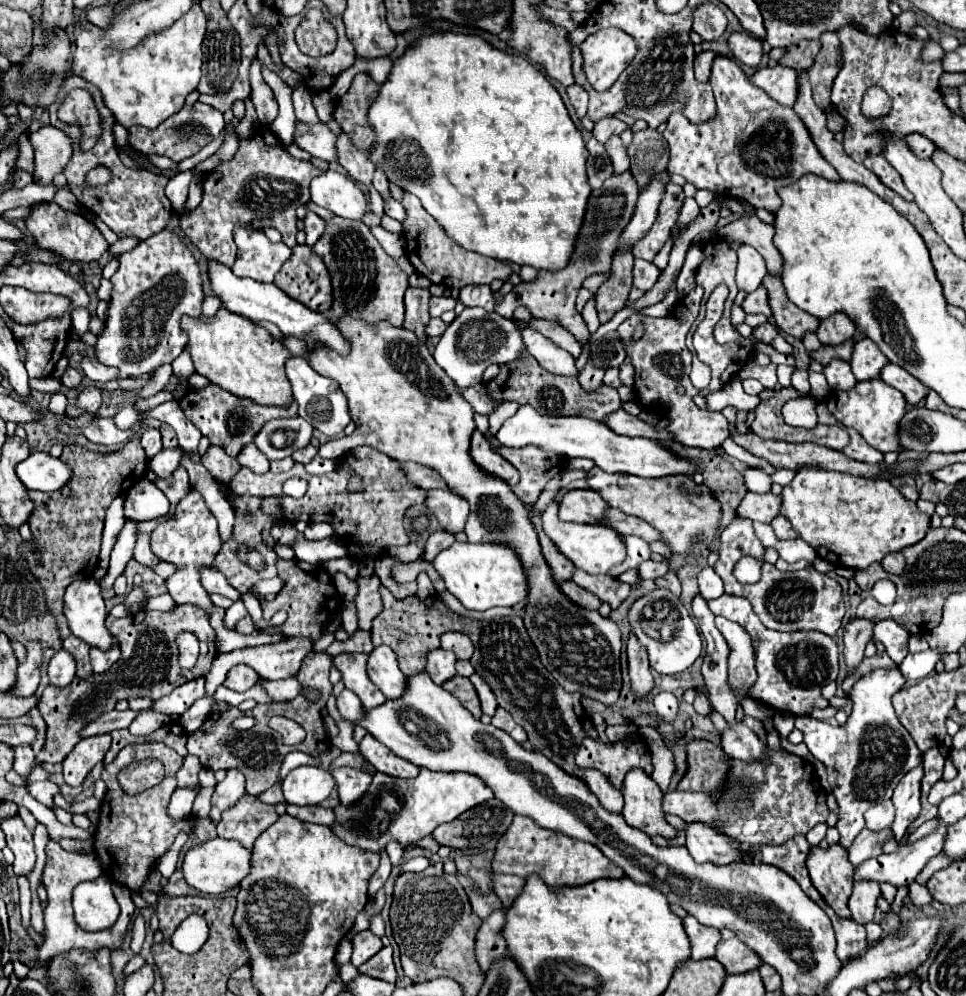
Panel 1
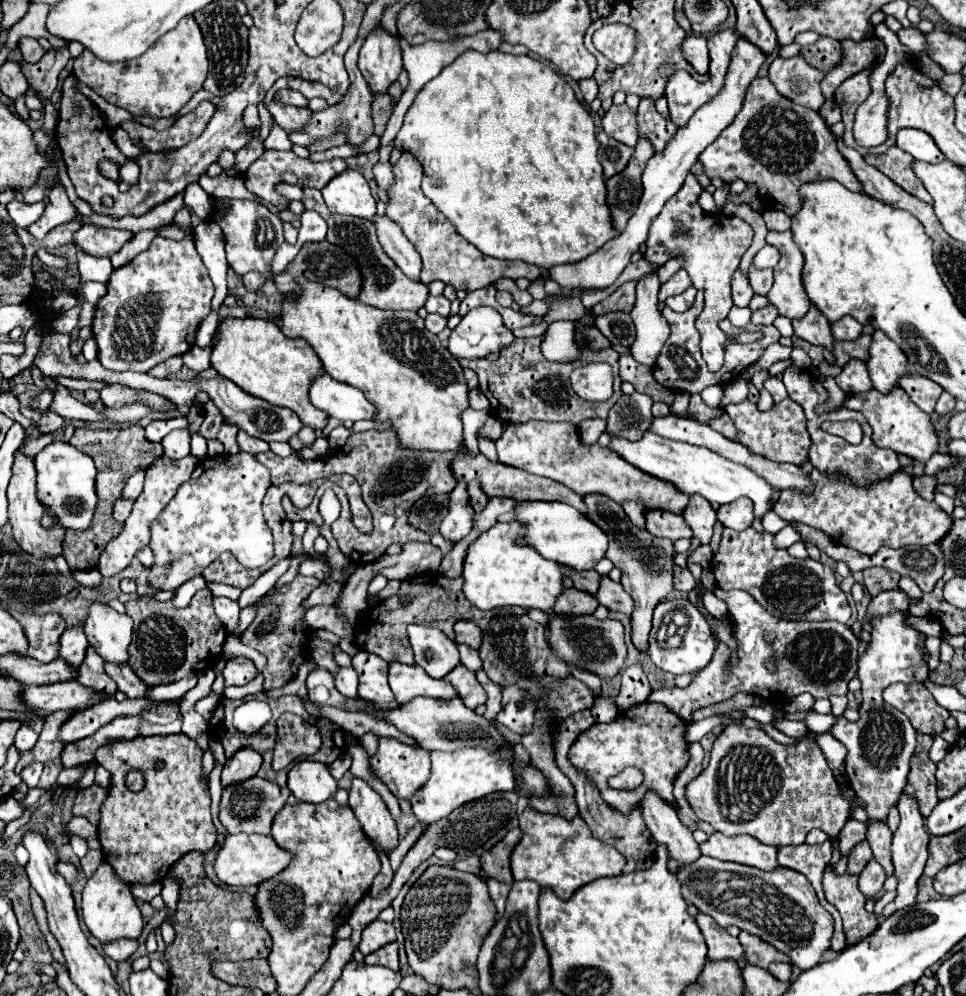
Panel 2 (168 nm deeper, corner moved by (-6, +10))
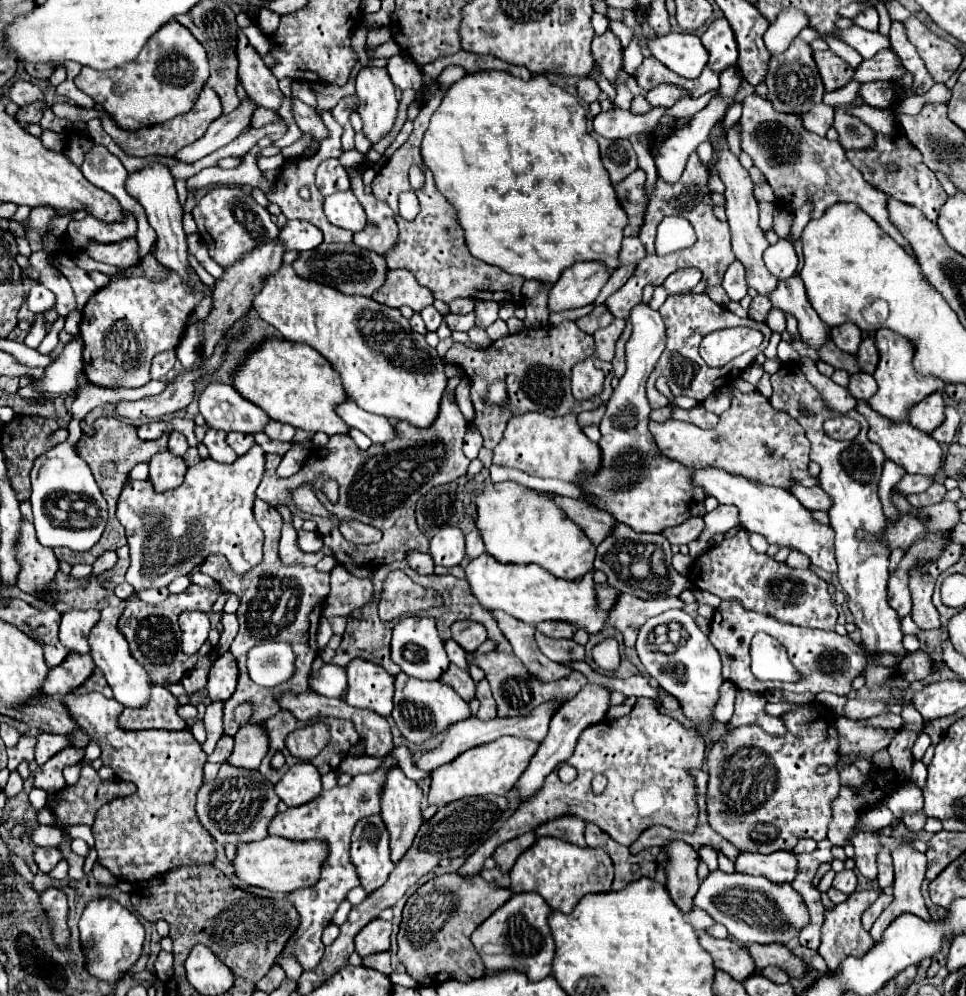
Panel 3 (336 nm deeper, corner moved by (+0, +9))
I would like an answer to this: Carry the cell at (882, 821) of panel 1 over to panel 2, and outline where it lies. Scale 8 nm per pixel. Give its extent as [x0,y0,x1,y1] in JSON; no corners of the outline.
[867,822,893,876]

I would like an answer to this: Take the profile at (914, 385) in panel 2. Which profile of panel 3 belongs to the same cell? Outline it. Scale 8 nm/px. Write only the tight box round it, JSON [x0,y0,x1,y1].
[911,393,945,433]

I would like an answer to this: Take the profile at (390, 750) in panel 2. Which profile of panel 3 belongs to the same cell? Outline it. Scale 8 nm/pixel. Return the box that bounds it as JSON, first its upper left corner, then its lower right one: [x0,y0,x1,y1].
[381,767,425,863]

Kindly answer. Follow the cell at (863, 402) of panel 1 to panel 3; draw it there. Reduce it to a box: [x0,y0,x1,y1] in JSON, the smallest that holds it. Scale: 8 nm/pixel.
[857,401,943,479]

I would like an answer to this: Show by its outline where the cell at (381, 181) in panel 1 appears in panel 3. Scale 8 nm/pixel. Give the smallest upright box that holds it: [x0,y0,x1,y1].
[387,55,423,91]

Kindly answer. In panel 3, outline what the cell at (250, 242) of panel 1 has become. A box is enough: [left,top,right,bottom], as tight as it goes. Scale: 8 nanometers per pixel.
[193,185,279,267]

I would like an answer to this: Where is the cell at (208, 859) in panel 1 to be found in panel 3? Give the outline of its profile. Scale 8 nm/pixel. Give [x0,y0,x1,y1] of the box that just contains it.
[235,837,329,893]

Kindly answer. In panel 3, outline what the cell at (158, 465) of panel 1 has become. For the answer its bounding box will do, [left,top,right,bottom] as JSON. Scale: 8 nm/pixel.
[169,433,189,455]

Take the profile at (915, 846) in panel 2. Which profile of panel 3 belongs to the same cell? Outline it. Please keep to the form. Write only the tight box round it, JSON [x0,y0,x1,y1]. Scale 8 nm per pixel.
[871,845,931,941]

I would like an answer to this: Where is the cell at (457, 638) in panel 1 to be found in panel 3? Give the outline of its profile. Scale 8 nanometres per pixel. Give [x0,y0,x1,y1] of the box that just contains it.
[451,621,487,651]

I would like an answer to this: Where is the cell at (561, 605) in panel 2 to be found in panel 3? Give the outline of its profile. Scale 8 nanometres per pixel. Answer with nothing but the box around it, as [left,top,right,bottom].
[535,621,577,639]

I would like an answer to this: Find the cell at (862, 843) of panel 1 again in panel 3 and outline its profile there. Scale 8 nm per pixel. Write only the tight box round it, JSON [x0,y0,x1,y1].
[833,871,857,895]

